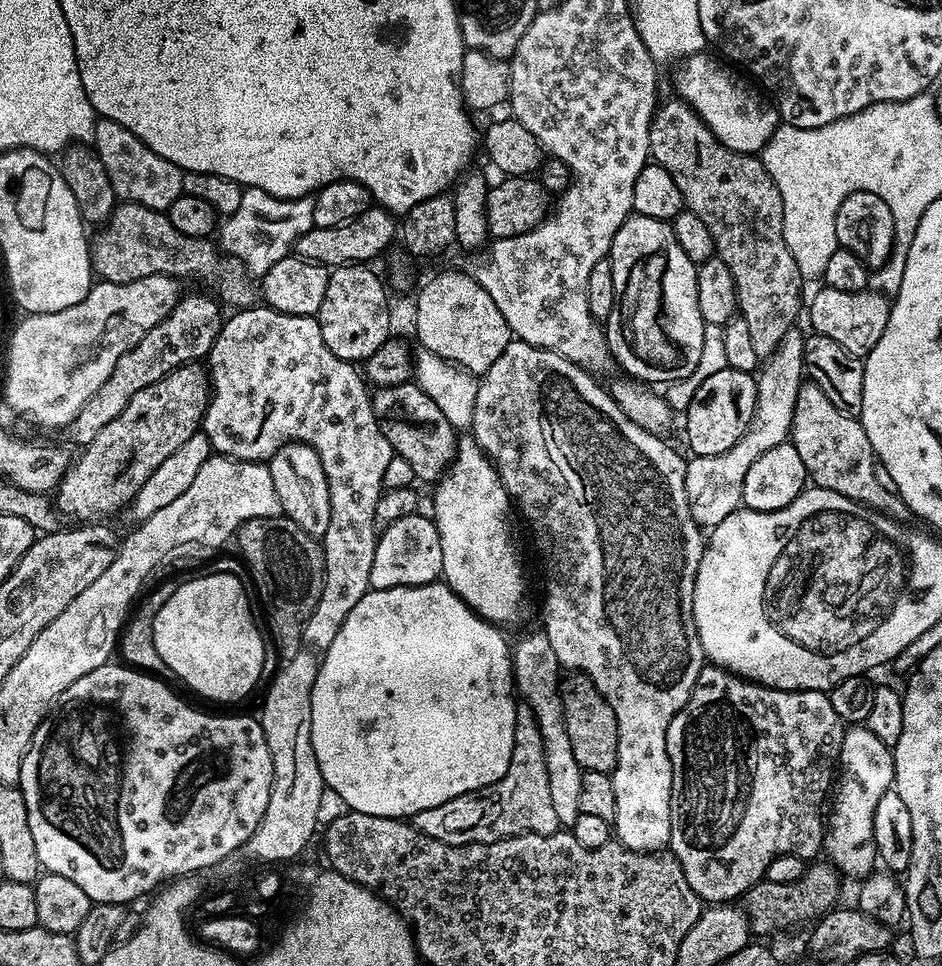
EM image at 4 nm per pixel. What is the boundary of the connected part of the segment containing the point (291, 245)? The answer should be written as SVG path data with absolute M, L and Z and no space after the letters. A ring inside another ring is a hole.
M244 188L238 210L223 217L218 228L218 248L225 256L233 256L243 262L254 278L262 278L274 262L282 262L295 249L298 238L314 227L314 202L312 196L287 200L274 198L266 190Z

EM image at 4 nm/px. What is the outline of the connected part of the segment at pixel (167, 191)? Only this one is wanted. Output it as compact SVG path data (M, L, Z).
M97 119L94 151L98 158L102 158L102 166L106 166L106 174L110 174L110 186L114 186L121 201L167 213L169 206L178 197L185 195L184 172L179 166L162 158L162 154L154 154L154 150L150 150L146 142L139 140L118 122Z

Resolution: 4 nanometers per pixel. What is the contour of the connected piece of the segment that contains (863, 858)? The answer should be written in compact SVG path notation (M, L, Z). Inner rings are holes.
M867 726L849 727L842 738L838 768L838 787L826 820L823 851L826 856L828 852L827 859L832 867L845 877L868 878L873 875L872 867L878 864L874 810L878 808L882 794L889 792L894 784L892 749L875 734L870 734Z

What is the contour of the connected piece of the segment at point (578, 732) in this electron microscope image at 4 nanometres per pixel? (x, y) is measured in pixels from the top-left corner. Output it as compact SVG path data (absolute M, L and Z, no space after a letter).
M572 670L561 679L560 696L564 700L564 721L566 734L570 734L570 746L574 750L574 758L578 766L585 772L611 773L618 762L618 718L614 718L614 710L610 710L610 702L598 694L598 686L586 674Z

